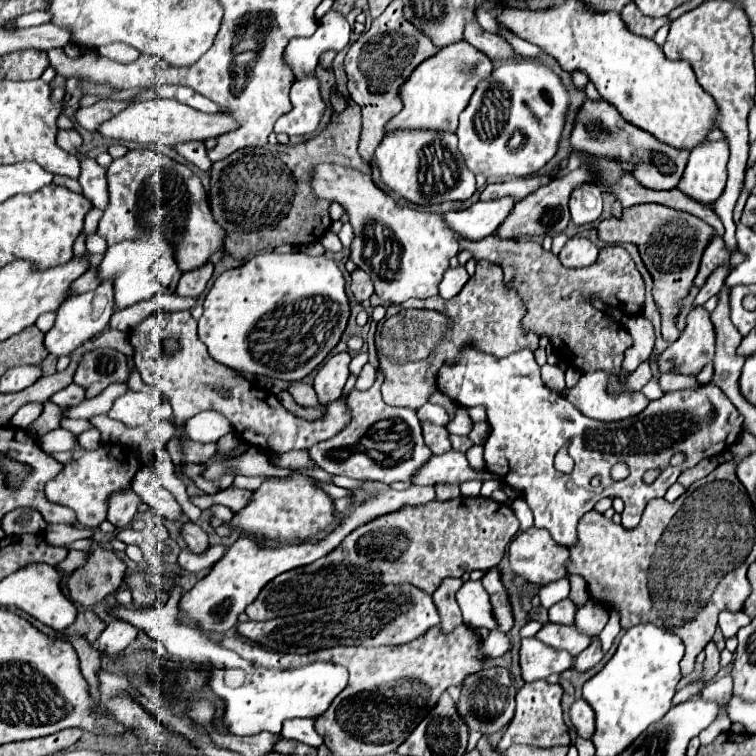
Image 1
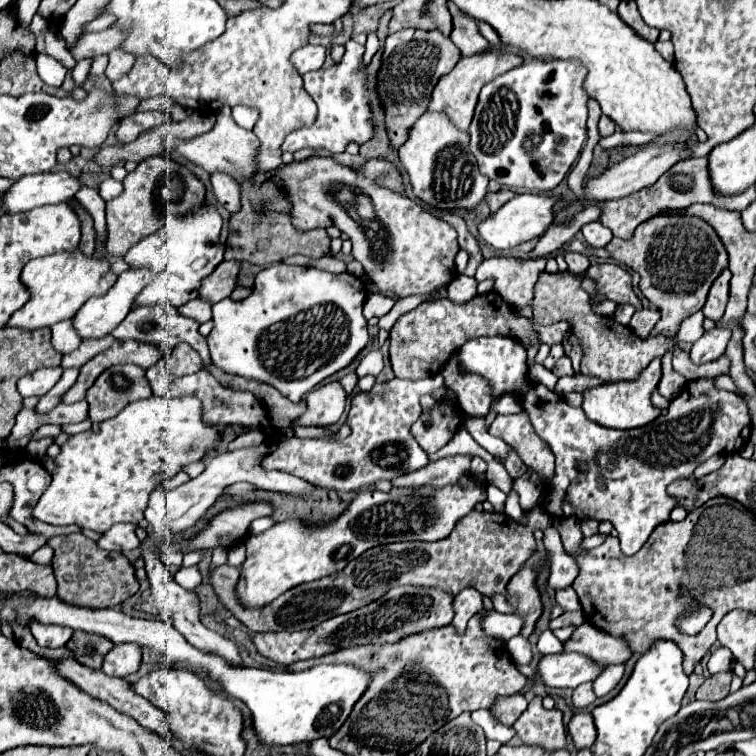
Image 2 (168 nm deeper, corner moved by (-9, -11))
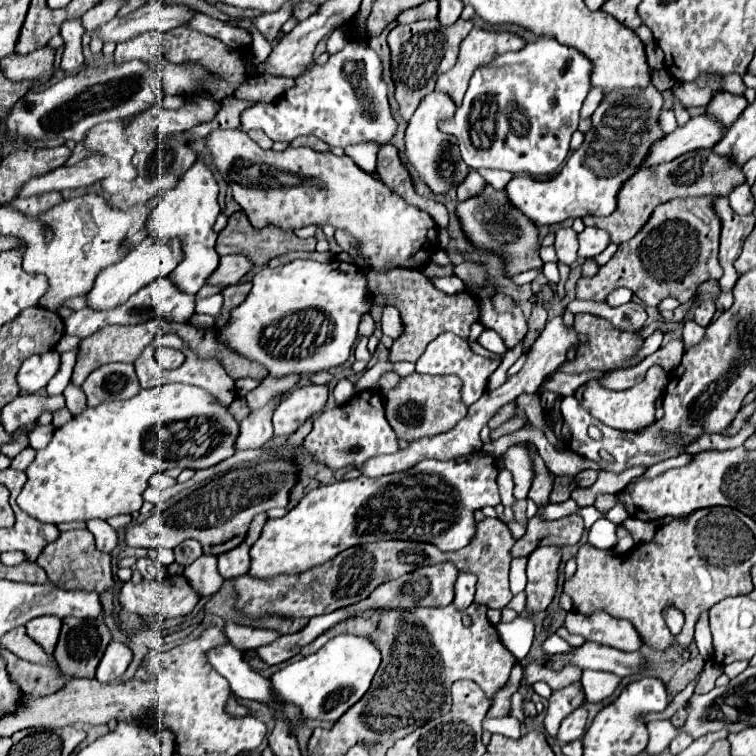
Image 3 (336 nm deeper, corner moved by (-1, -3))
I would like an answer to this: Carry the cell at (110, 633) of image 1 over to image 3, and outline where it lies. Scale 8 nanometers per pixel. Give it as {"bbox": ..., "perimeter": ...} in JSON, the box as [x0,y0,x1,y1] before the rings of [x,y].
{"bbox":[97,642,133,684],"perimeter":[[[111,642],[105,650],[105,656],[99,662],[97,680],[105,682],[105,684],[113,684],[113,680],[119,680],[123,676],[123,672],[131,664],[131,658],[133,658],[133,654],[127,644]]]}

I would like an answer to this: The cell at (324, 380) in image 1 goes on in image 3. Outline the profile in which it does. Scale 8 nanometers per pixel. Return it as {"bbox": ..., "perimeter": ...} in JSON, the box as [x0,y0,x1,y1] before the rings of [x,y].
{"bbox":[273,386,327,436],"perimeter":[[[301,386],[289,392],[287,400],[283,400],[275,414],[273,414],[273,428],[275,436],[289,436],[293,434],[305,420],[315,418],[323,412],[327,402],[327,386]]]}

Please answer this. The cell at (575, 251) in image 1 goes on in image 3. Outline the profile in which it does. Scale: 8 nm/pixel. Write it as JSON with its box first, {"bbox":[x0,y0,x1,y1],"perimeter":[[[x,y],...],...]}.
{"bbox":[555,228,577,264],"perimeter":[[[559,228],[555,232],[555,252],[561,262],[573,264],[577,260],[577,234],[573,228]]]}

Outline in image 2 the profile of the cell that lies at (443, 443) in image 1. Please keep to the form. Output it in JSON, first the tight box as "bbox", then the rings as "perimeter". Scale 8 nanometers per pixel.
{"bbox":[411,402,461,454],"perimeter":[[[437,402],[431,412],[423,412],[419,416],[419,420],[411,426],[411,432],[427,454],[435,454],[451,440],[455,430],[461,426],[461,416],[461,406],[451,402],[449,410],[449,404]]]}

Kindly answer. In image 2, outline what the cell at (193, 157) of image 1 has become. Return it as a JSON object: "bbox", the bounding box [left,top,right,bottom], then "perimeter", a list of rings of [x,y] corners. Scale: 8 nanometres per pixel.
{"bbox":[211,172,241,212],"perimeter":[[[215,172],[211,174],[211,184],[213,184],[213,192],[219,204],[223,204],[229,212],[237,212],[241,202],[239,202],[239,186],[237,182],[223,172]]]}

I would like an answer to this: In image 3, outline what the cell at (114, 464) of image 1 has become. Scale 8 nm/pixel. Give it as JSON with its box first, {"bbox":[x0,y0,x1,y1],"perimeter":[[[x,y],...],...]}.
{"bbox":[17,384,239,524],"perimeter":[[[165,384],[165,386],[155,386],[155,388],[147,388],[147,390],[141,390],[137,396],[129,398],[129,400],[121,400],[121,402],[107,402],[107,404],[99,404],[97,408],[85,408],[81,414],[73,416],[65,426],[61,426],[59,430],[53,432],[53,438],[51,442],[43,448],[43,450],[37,450],[35,454],[35,460],[27,466],[25,474],[27,474],[27,482],[21,490],[21,494],[17,496],[17,504],[19,508],[29,514],[31,518],[39,520],[39,522],[49,522],[49,524],[59,524],[59,522],[73,522],[73,520],[91,520],[91,518],[101,518],[101,520],[107,520],[111,516],[117,516],[117,514],[133,514],[141,508],[143,504],[143,492],[147,490],[149,486],[149,478],[155,474],[155,472],[161,472],[161,470],[169,470],[169,468],[189,468],[189,470],[201,470],[201,468],[211,468],[227,458],[231,458],[235,454],[235,440],[239,436],[239,422],[233,418],[233,414],[229,412],[229,408],[225,408],[223,404],[217,404],[217,400],[213,400],[213,396],[209,396],[209,392],[205,392],[203,388],[197,388],[197,386],[187,386],[187,384]]]}

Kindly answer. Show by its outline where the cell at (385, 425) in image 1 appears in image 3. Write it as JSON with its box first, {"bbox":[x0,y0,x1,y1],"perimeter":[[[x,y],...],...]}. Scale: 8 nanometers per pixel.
{"bbox":[303,390,397,470],"perimeter":[[[371,390],[357,392],[349,402],[343,406],[335,406],[333,410],[321,412],[321,416],[315,418],[313,430],[305,438],[303,446],[323,464],[327,464],[333,470],[341,470],[345,466],[361,466],[367,458],[379,456],[379,454],[391,454],[397,452],[397,436],[389,422],[385,420],[385,408],[379,394]]]}

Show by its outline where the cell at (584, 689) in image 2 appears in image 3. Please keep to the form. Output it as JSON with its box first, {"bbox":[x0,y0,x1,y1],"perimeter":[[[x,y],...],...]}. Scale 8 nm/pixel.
{"bbox":[545,682,583,736],"perimeter":[[[579,682],[569,684],[561,690],[555,690],[549,698],[547,716],[545,716],[545,732],[549,736],[557,734],[557,728],[565,716],[569,716],[573,710],[577,710],[583,704],[583,688]]]}

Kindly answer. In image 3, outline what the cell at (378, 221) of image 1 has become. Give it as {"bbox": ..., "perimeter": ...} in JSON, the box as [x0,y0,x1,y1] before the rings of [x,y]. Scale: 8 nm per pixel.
{"bbox":[207,130,437,272],"perimeter":[[[215,130],[207,138],[207,146],[213,156],[213,164],[223,174],[225,182],[231,186],[235,202],[241,206],[245,216],[255,228],[265,228],[269,224],[295,230],[307,224],[331,224],[333,228],[343,228],[359,240],[359,250],[373,270],[383,272],[385,268],[417,268],[429,262],[431,254],[437,250],[437,226],[433,218],[407,204],[401,196],[391,192],[381,180],[367,176],[359,170],[349,156],[335,156],[331,152],[315,152],[311,148],[287,148],[285,152],[273,152],[259,148],[245,132],[241,130]]]}

